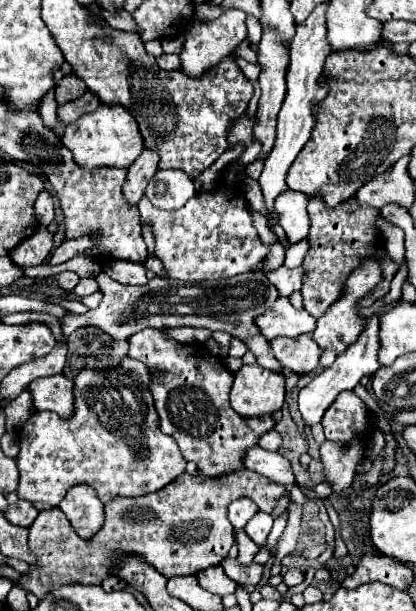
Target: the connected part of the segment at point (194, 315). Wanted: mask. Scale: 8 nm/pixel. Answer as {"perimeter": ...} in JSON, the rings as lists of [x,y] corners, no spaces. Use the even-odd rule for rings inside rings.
{"perimeter":[[[105,273],[97,277],[103,299],[97,309],[87,311],[85,315],[73,315],[61,319],[63,335],[69,337],[71,331],[87,325],[101,327],[105,333],[117,339],[127,339],[137,331],[147,327],[151,329],[169,329],[169,327],[205,327],[211,331],[225,331],[233,337],[245,339],[249,335],[257,335],[253,325],[253,317],[263,309],[271,307],[277,299],[277,289],[269,285],[265,273],[241,273],[231,279],[219,281],[201,281],[201,283],[183,283],[183,281],[165,281],[163,277],[155,277],[147,285],[129,287],[109,279]]]}

